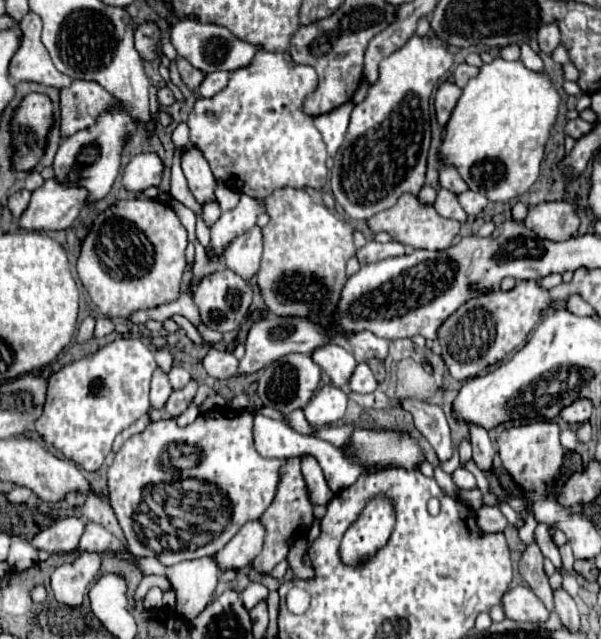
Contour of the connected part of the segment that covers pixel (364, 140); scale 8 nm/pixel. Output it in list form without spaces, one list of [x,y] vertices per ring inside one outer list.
[[[413,36],[401,50],[379,64],[379,78],[369,86],[363,102],[355,104],[345,140],[333,158],[331,190],[347,216],[369,220],[399,200],[403,194],[419,194],[425,184],[429,152],[429,98],[433,86],[451,68],[453,58],[441,38]]]

